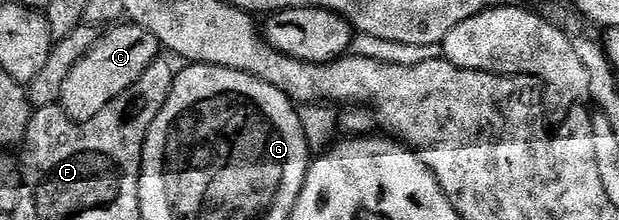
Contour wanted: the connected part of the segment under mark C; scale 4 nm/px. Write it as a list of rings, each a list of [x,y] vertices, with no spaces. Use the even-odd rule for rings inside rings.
[[[121,22],[109,27],[97,39],[96,45],[79,56],[62,82],[62,94],[58,101],[69,120],[84,124],[97,116],[114,98],[128,92],[142,78],[142,74],[158,59],[162,45],[150,30],[131,22]]]

